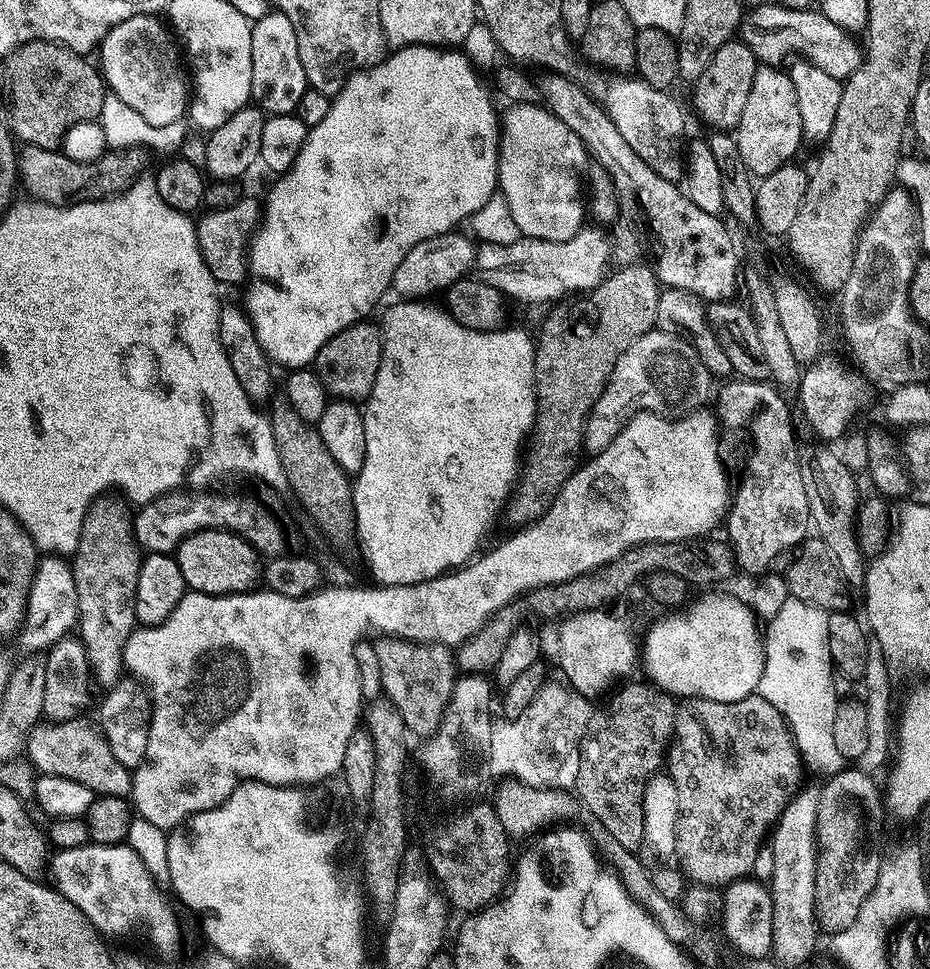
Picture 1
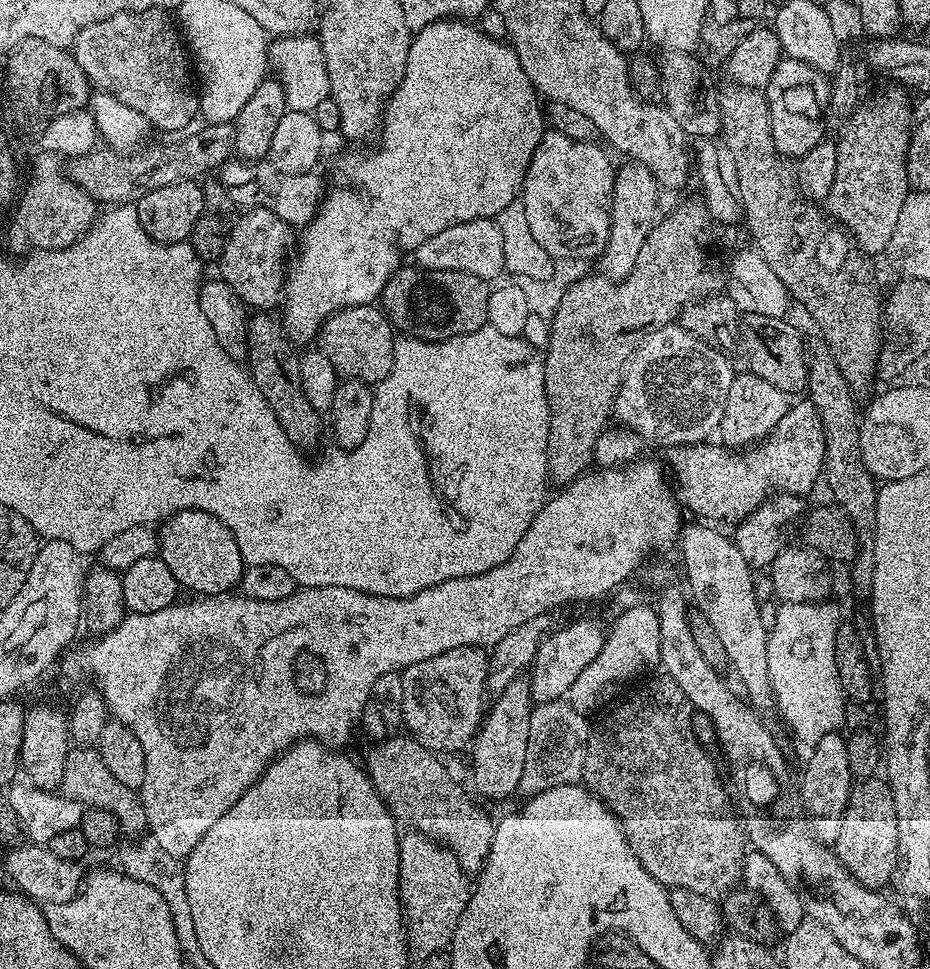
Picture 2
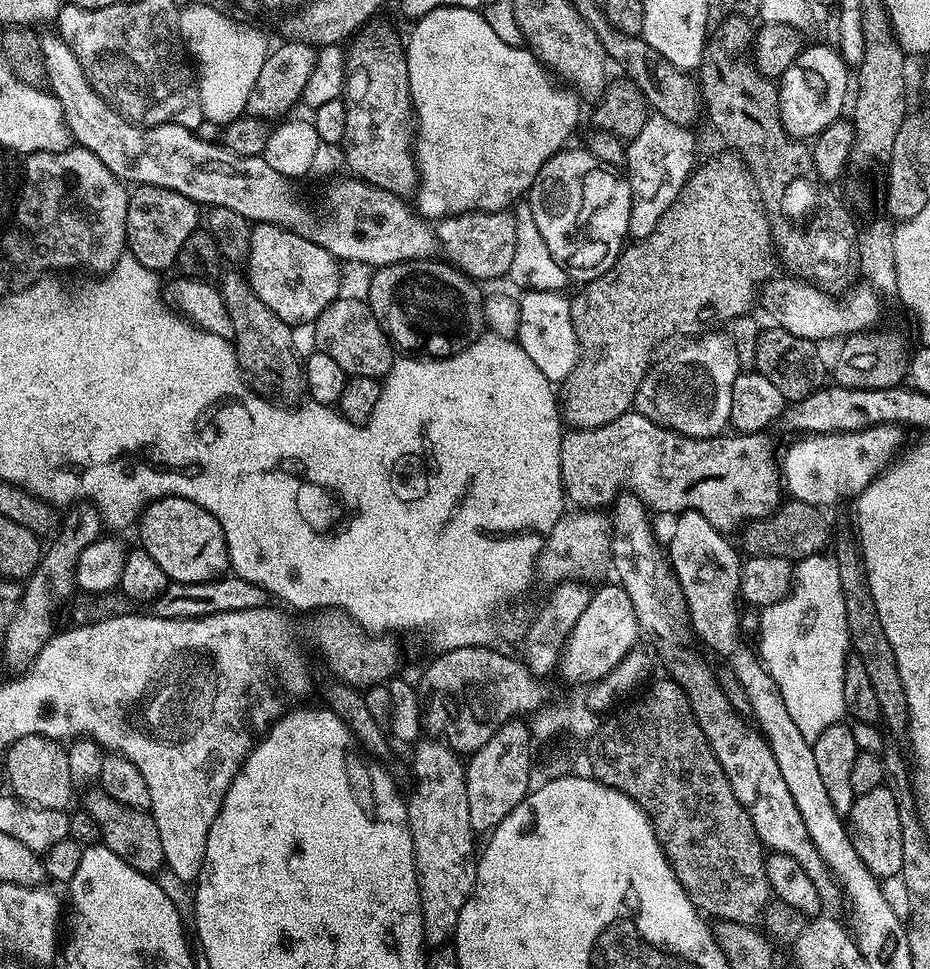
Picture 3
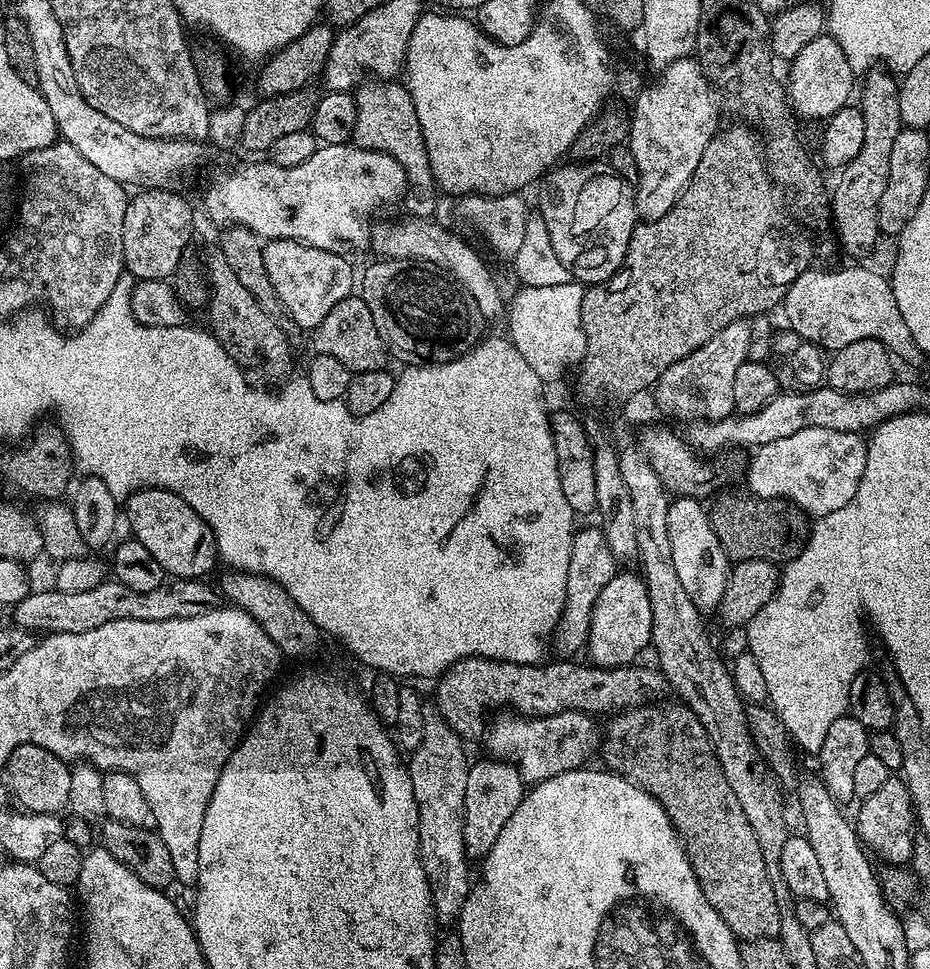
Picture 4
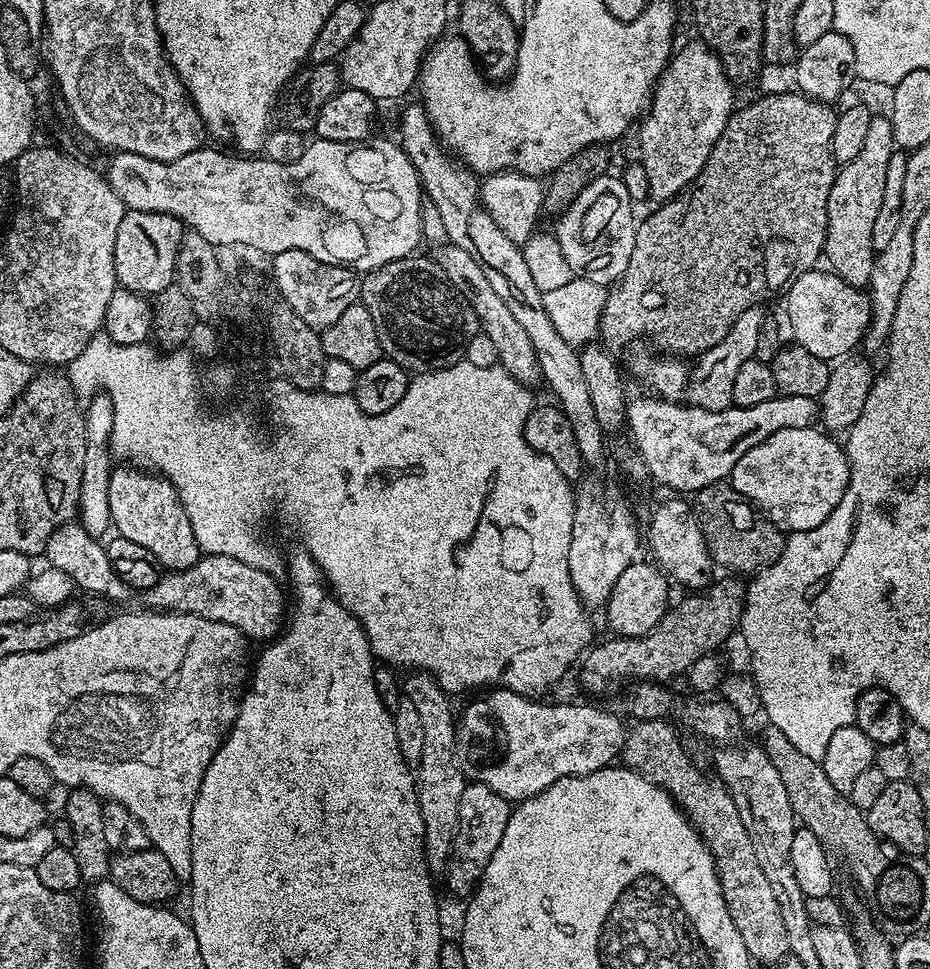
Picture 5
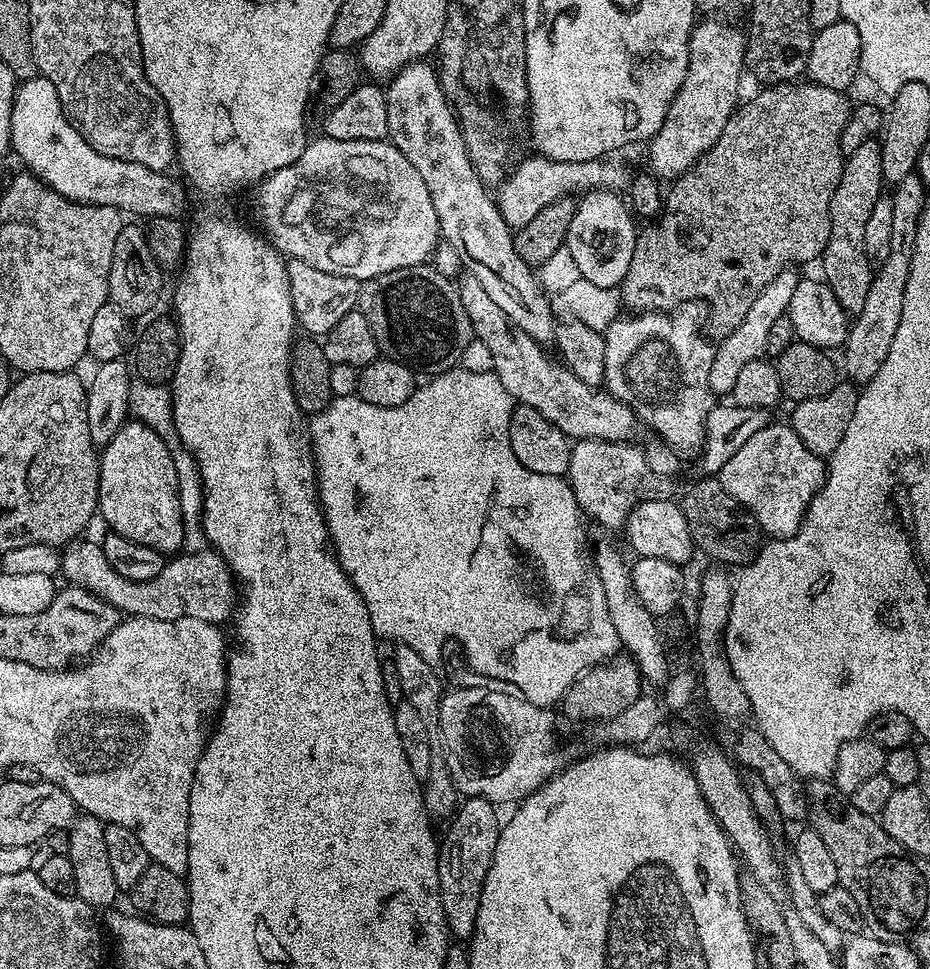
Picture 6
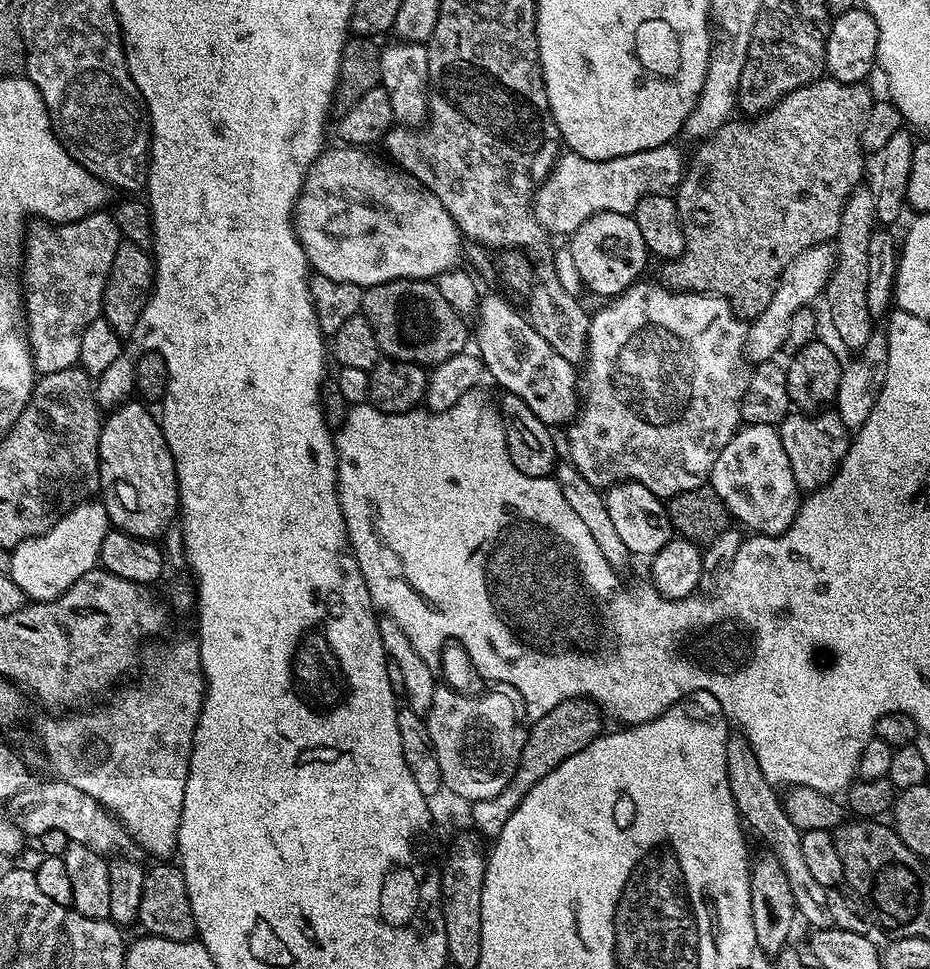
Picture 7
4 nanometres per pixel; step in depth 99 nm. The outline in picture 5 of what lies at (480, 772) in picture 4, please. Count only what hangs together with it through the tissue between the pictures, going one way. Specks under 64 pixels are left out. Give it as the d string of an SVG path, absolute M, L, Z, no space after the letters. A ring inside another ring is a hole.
M479 782L465 783L462 802L458 802L458 826L456 839L452 842L452 857L446 865L448 888L456 896L471 897L477 881L486 870L502 834L506 834L506 822L512 817L513 805L505 796L500 796L490 786Z

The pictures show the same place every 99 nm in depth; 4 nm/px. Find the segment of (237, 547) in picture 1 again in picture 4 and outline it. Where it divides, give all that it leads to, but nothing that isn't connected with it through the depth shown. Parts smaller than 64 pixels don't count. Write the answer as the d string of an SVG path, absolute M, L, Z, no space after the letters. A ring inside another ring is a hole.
M143 488L127 497L126 504L128 524L132 527L131 535L142 542L142 546L146 546L150 554L154 554L158 566L162 566L169 577L182 580L204 578L218 564L212 527L178 494L161 488Z

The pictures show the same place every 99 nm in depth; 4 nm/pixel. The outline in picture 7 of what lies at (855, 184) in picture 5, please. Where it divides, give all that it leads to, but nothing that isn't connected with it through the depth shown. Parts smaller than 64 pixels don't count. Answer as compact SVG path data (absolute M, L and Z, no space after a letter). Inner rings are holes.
M861 186L853 190L844 204L840 225L834 237L836 264L832 277L822 293L822 300L828 303L828 316L836 336L848 348L862 349L874 332L874 317L866 307L866 282L870 278L868 247L874 229L877 227L875 210L876 193L871 187Z

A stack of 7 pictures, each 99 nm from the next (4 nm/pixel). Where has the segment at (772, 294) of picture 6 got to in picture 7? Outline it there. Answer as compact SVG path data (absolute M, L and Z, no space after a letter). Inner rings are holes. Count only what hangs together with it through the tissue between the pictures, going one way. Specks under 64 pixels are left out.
M831 243L810 246L788 263L784 273L780 275L780 284L774 290L774 298L770 298L770 306L766 306L766 310L762 310L762 314L758 314L748 327L744 355L753 365L761 364L764 360L776 360L781 355L794 314L809 307L813 303L811 300L815 296L817 299L823 293L828 280L832 277L832 268L835 264L836 249Z

